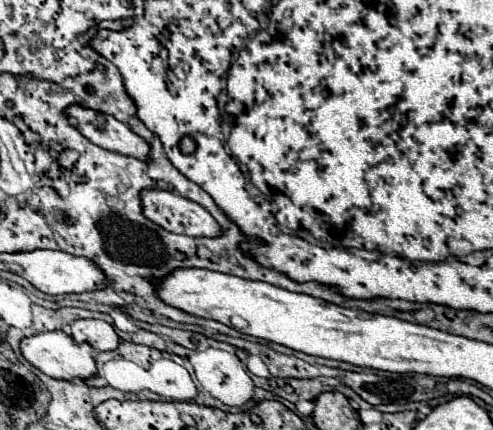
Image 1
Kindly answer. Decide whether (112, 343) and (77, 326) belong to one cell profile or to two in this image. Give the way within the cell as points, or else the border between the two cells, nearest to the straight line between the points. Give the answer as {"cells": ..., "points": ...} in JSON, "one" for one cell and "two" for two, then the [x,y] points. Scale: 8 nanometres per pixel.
{"cells":"one","points":[[105,336]]}

